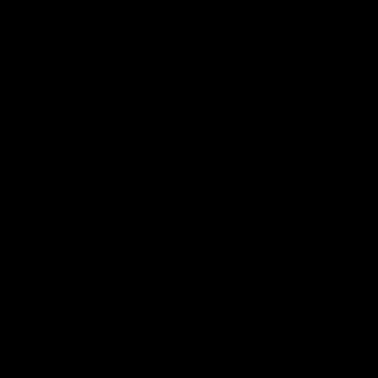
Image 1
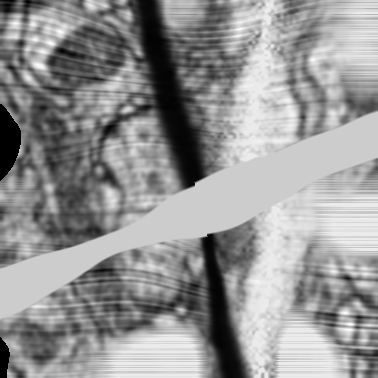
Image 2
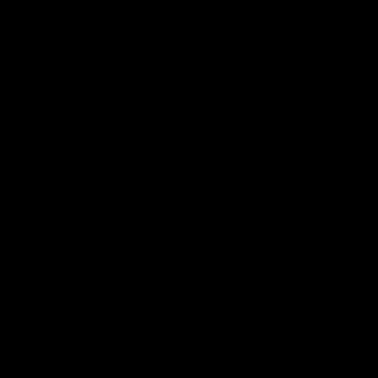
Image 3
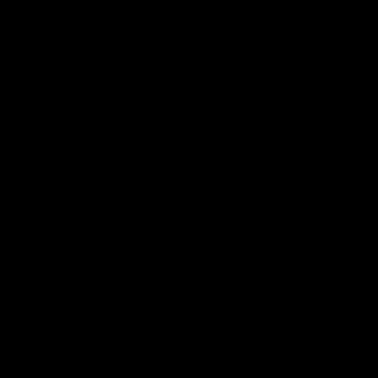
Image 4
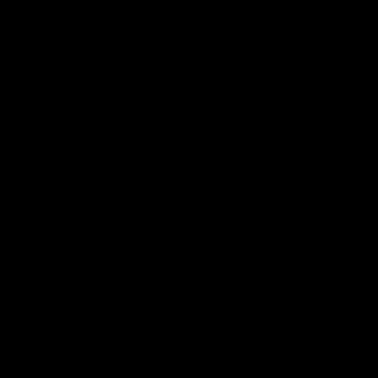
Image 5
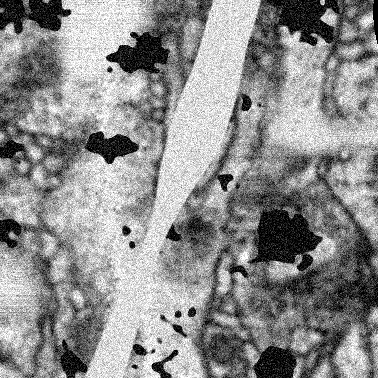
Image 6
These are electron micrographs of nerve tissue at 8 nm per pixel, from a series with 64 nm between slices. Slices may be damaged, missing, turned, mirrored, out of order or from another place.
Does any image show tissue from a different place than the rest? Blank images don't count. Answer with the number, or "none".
none

